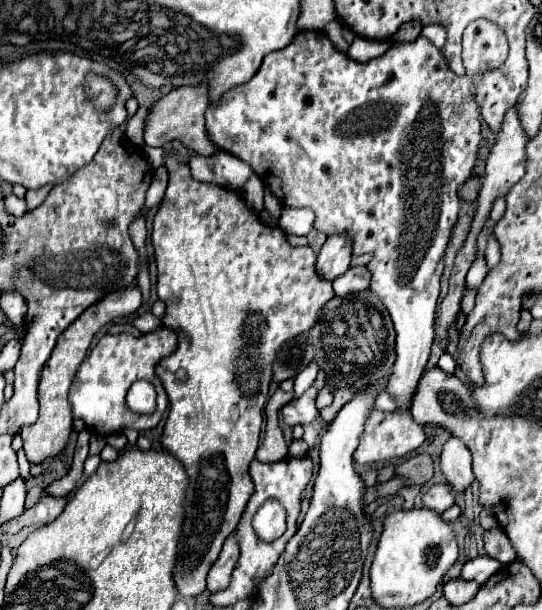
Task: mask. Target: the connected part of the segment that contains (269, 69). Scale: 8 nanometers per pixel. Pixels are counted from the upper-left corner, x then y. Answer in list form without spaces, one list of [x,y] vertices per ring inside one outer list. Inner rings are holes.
[[[478,19],[470,23],[464,32],[462,38],[462,58],[466,64],[466,76],[456,76],[450,68],[446,58],[442,56],[440,48],[436,48],[428,38],[418,36],[414,42],[396,42],[394,46],[390,46],[390,50],[386,50],[386,54],[360,64],[354,62],[352,58],[348,58],[346,52],[338,50],[328,36],[324,36],[324,32],[320,30],[304,30],[298,32],[294,42],[290,46],[286,46],[284,50],[272,52],[264,58],[262,66],[258,68],[258,74],[254,74],[254,78],[242,86],[236,86],[234,90],[226,92],[218,106],[210,106],[206,110],[206,134],[208,140],[218,146],[224,152],[230,152],[238,158],[242,158],[254,168],[254,172],[260,176],[260,180],[264,184],[270,186],[270,190],[274,192],[274,196],[280,200],[280,204],[284,202],[286,206],[294,206],[294,208],[312,208],[316,220],[314,220],[314,228],[332,236],[332,234],[340,234],[346,232],[350,234],[352,240],[352,252],[354,254],[370,254],[370,262],[368,262],[368,270],[372,272],[372,282],[370,282],[370,290],[380,298],[380,302],[388,308],[392,322],[394,322],[394,330],[396,330],[396,362],[392,368],[392,376],[388,380],[388,392],[398,400],[398,408],[400,410],[408,410],[410,398],[416,390],[416,384],[424,372],[424,366],[428,362],[430,356],[430,346],[434,340],[434,310],[436,310],[436,302],[438,302],[438,294],[440,294],[440,276],[444,270],[444,250],[448,246],[452,228],[458,220],[458,212],[460,212],[460,198],[458,198],[458,188],[472,176],[476,158],[478,158],[478,148],[480,148],[480,106],[474,102],[472,98],[472,78],[478,72],[486,72],[486,70],[496,70],[496,66],[502,66],[502,62],[506,60],[508,54],[508,42],[506,42],[506,34],[502,34],[502,30],[498,26],[494,26],[494,22],[486,22],[485,19]]]

